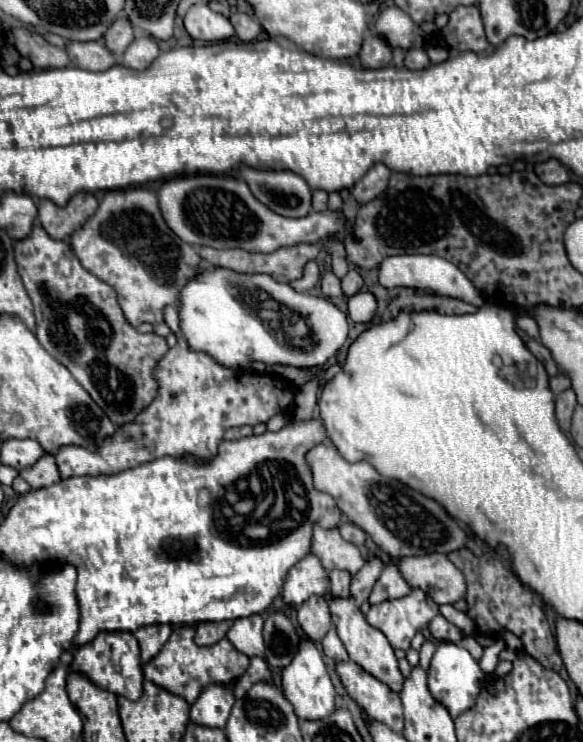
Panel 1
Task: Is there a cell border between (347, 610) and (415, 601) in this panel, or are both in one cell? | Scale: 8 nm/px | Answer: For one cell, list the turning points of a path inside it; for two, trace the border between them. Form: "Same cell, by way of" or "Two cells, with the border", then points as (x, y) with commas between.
Two cells, with the border (365, 615), (369, 625), (382, 631), (394, 650)

